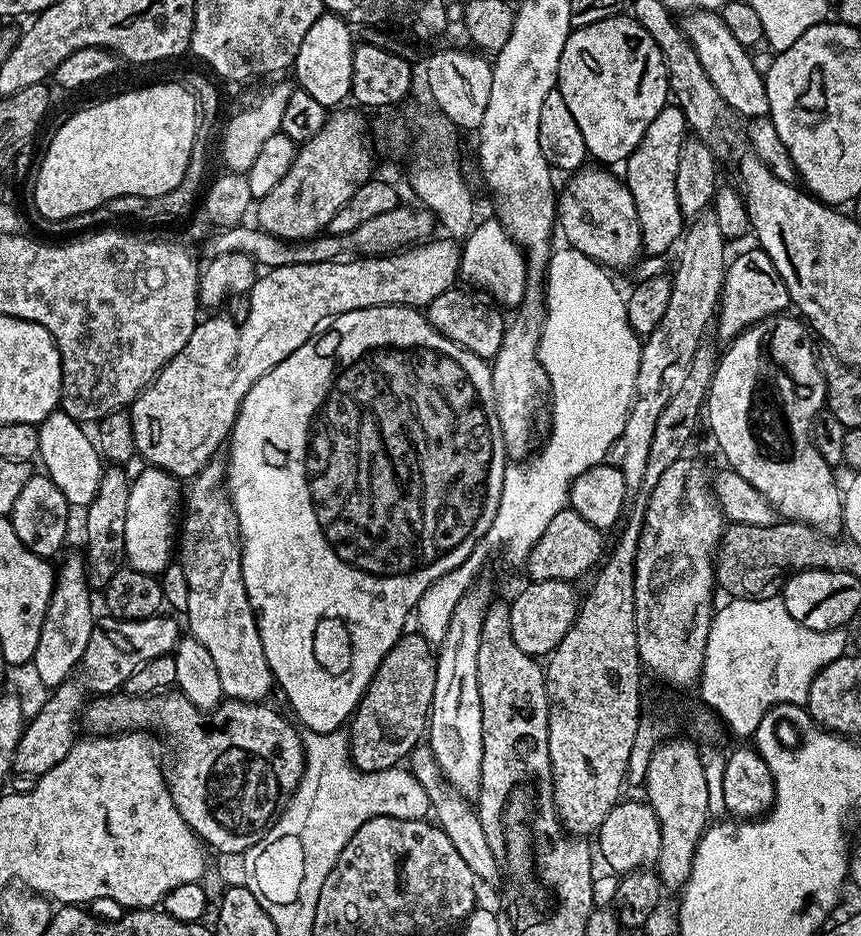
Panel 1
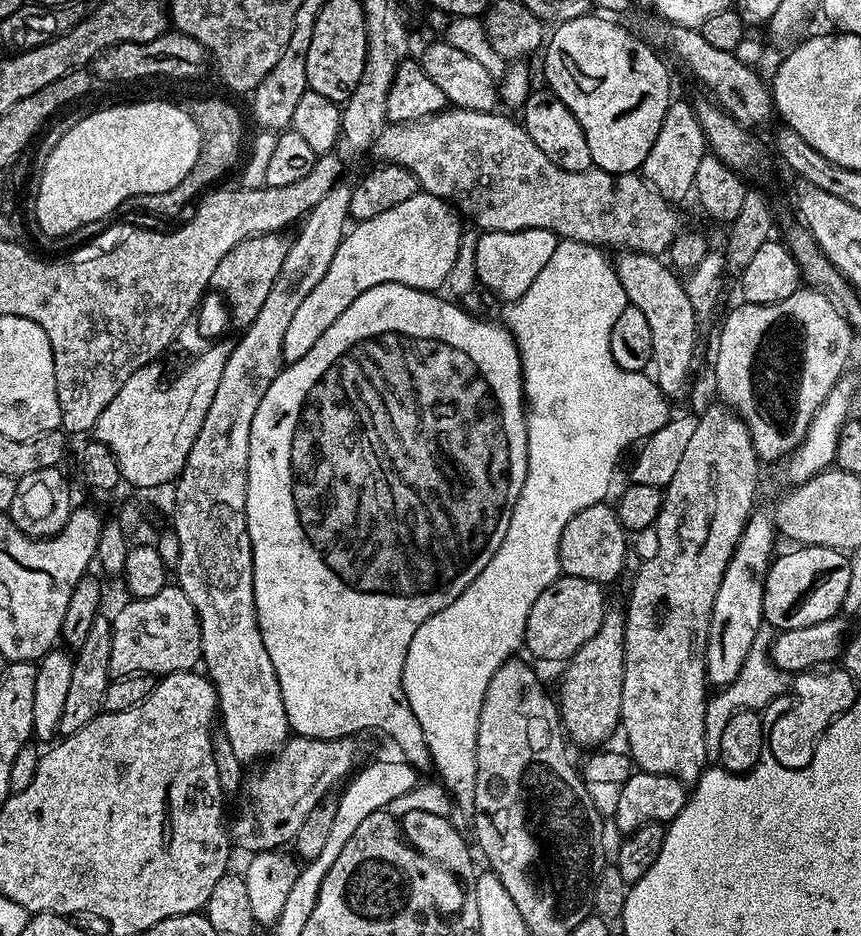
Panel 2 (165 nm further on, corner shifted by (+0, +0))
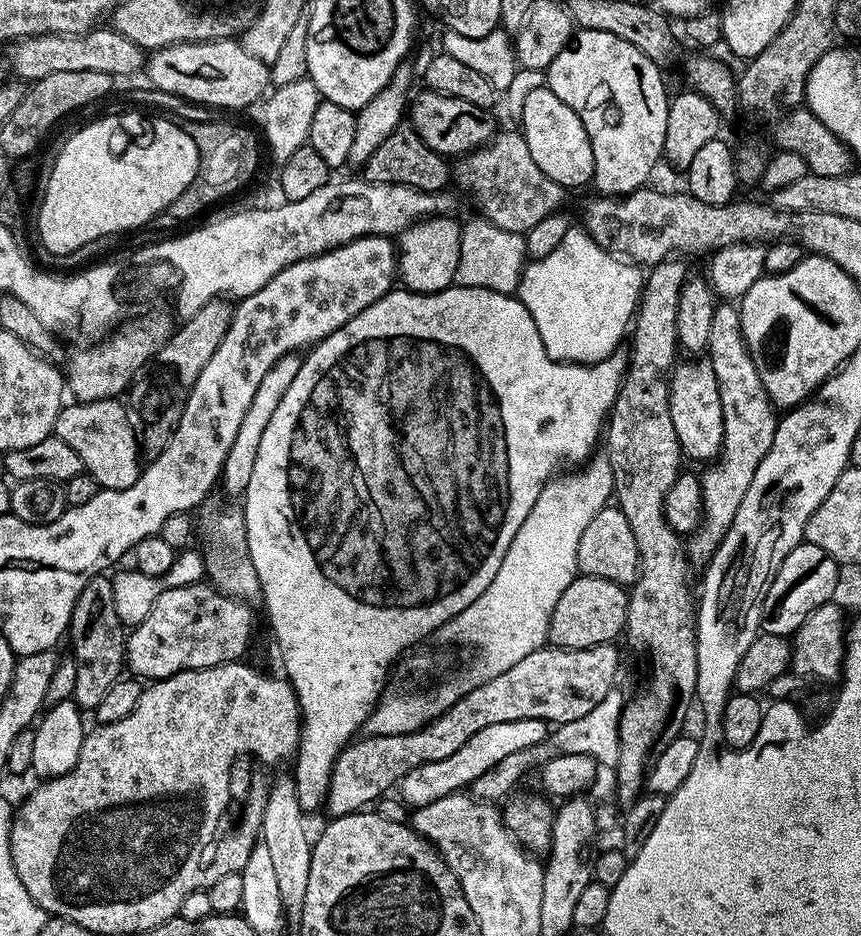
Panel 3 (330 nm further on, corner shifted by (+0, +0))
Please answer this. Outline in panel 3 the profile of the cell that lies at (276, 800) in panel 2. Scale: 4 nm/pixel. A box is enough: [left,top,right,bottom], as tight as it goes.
[326,643,620,818]

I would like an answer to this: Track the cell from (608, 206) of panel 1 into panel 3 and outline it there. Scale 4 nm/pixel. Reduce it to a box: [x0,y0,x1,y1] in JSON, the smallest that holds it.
[670,358,725,464]

